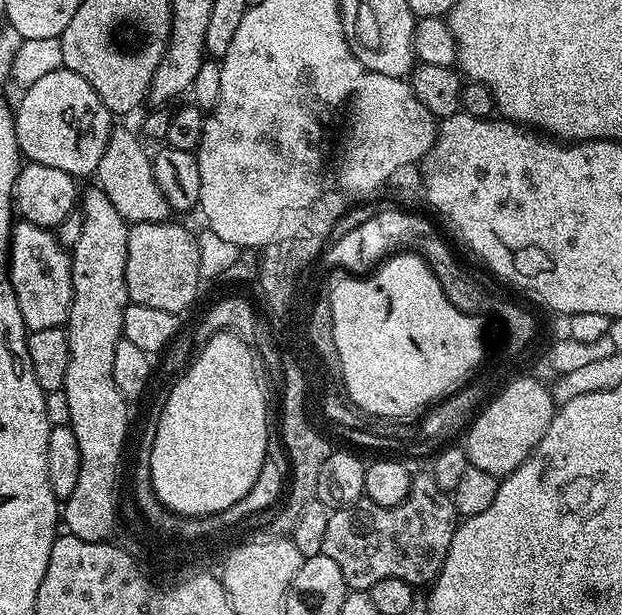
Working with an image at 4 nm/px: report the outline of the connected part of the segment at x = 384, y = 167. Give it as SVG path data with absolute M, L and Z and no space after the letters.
M367 72L352 91L346 112L347 137L339 156L339 184L355 196L382 189L399 167L419 164L435 141L436 116L421 104L401 76Z

